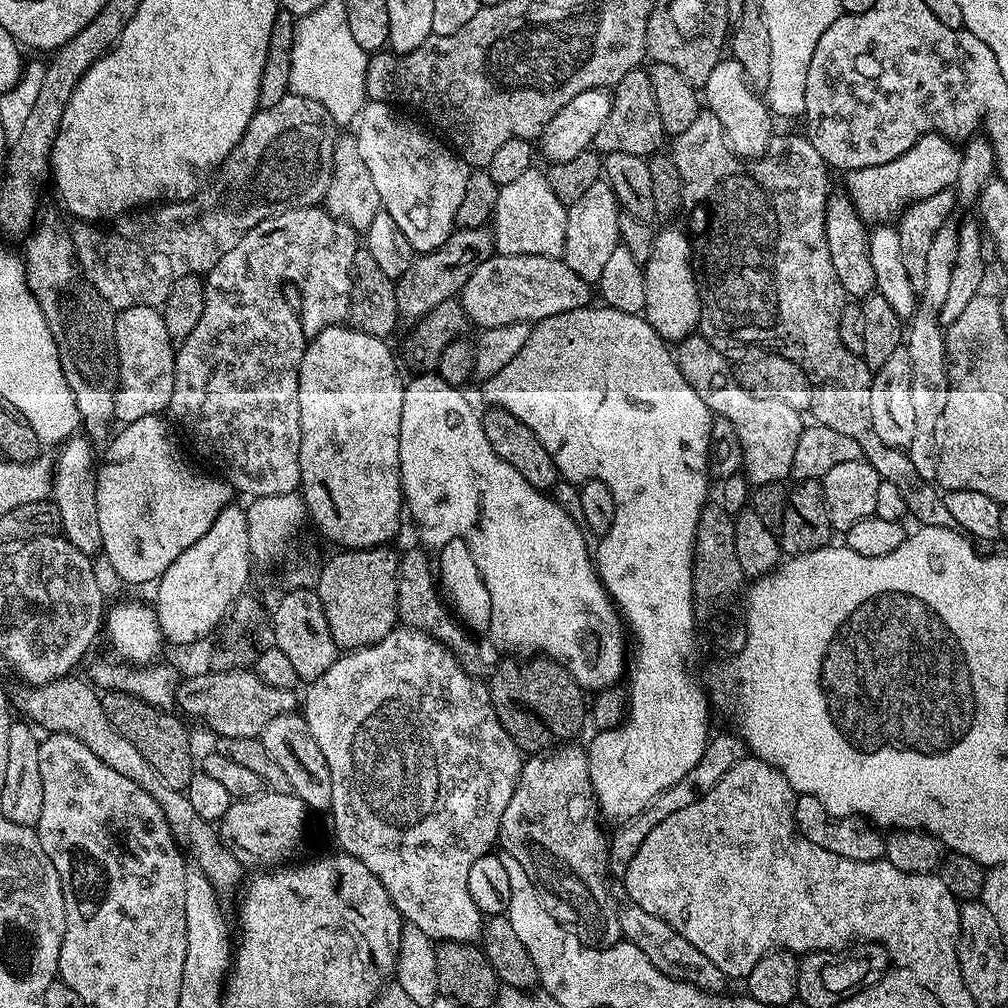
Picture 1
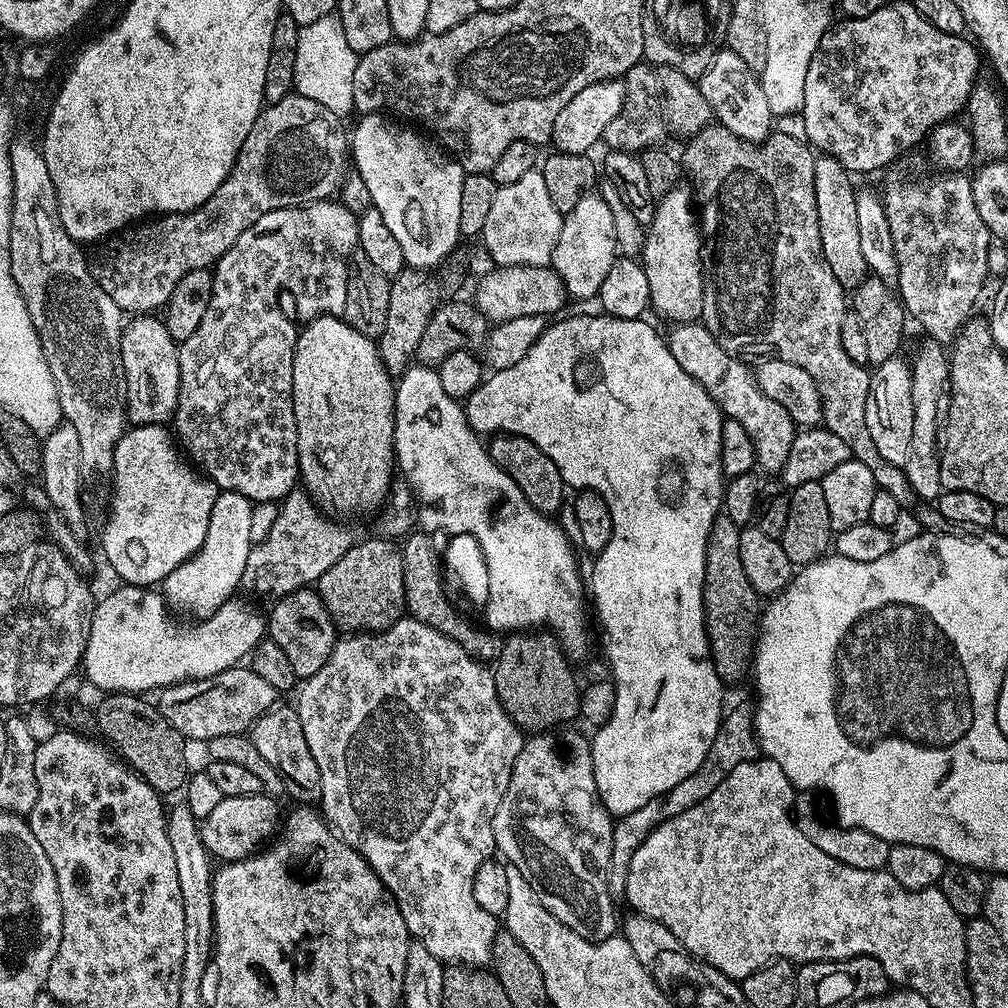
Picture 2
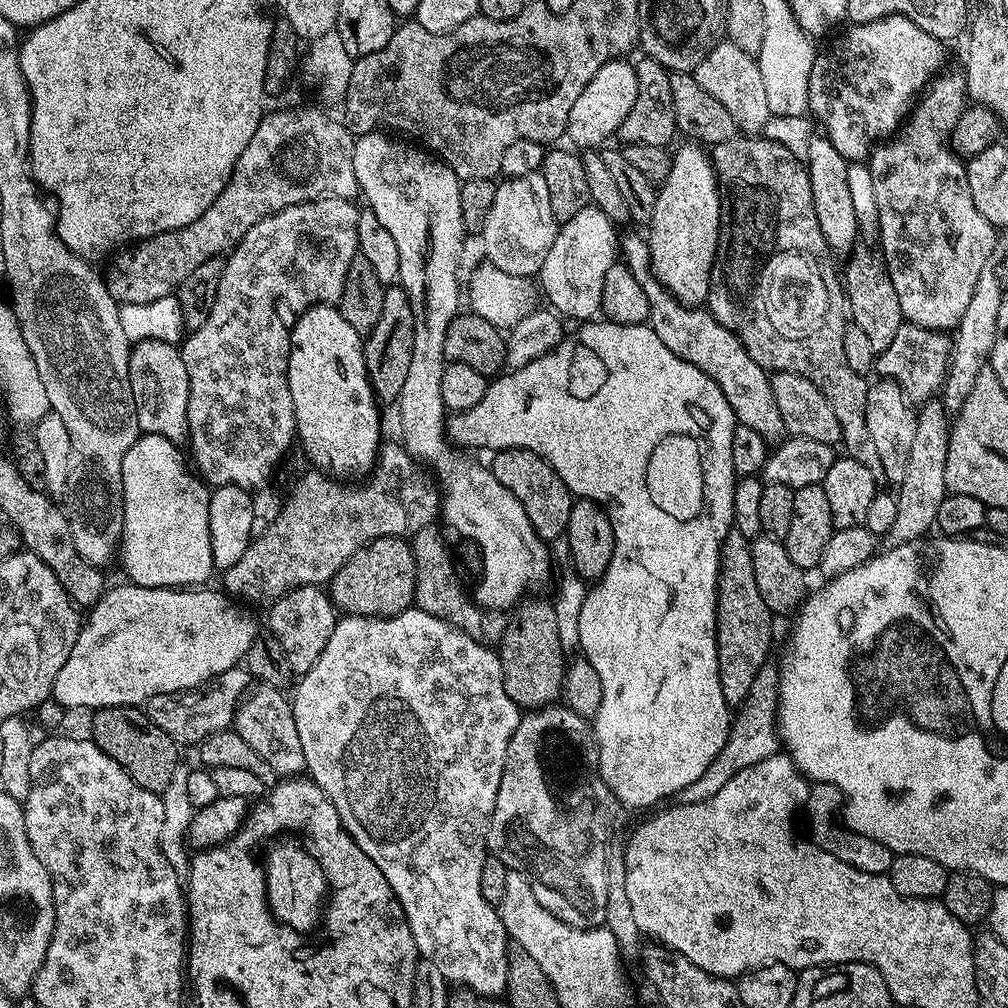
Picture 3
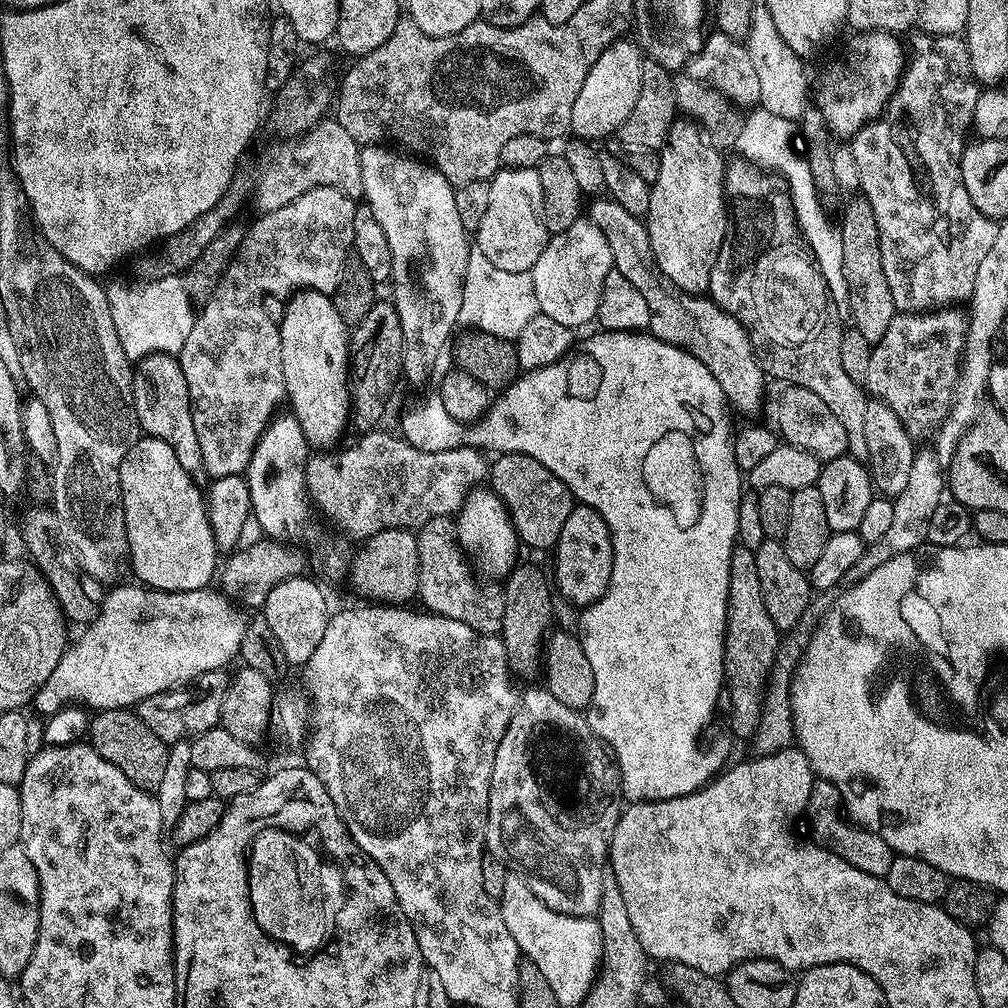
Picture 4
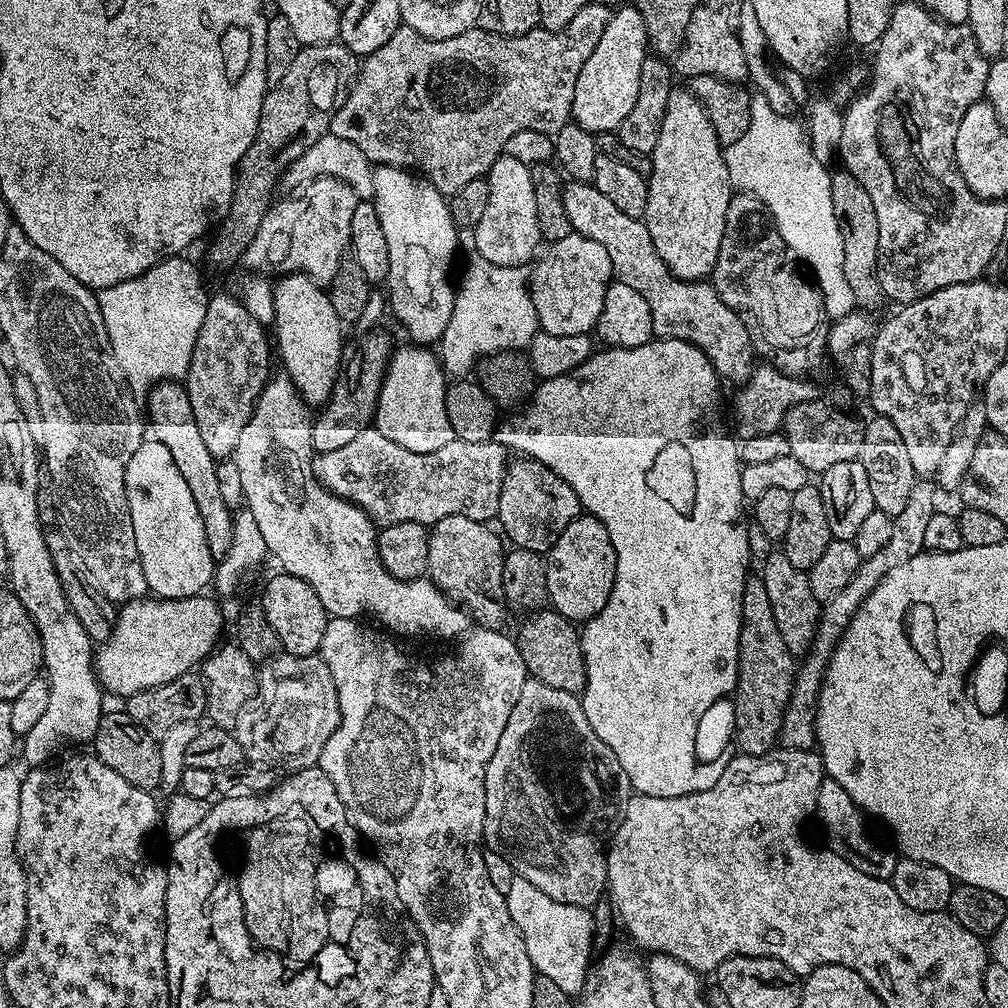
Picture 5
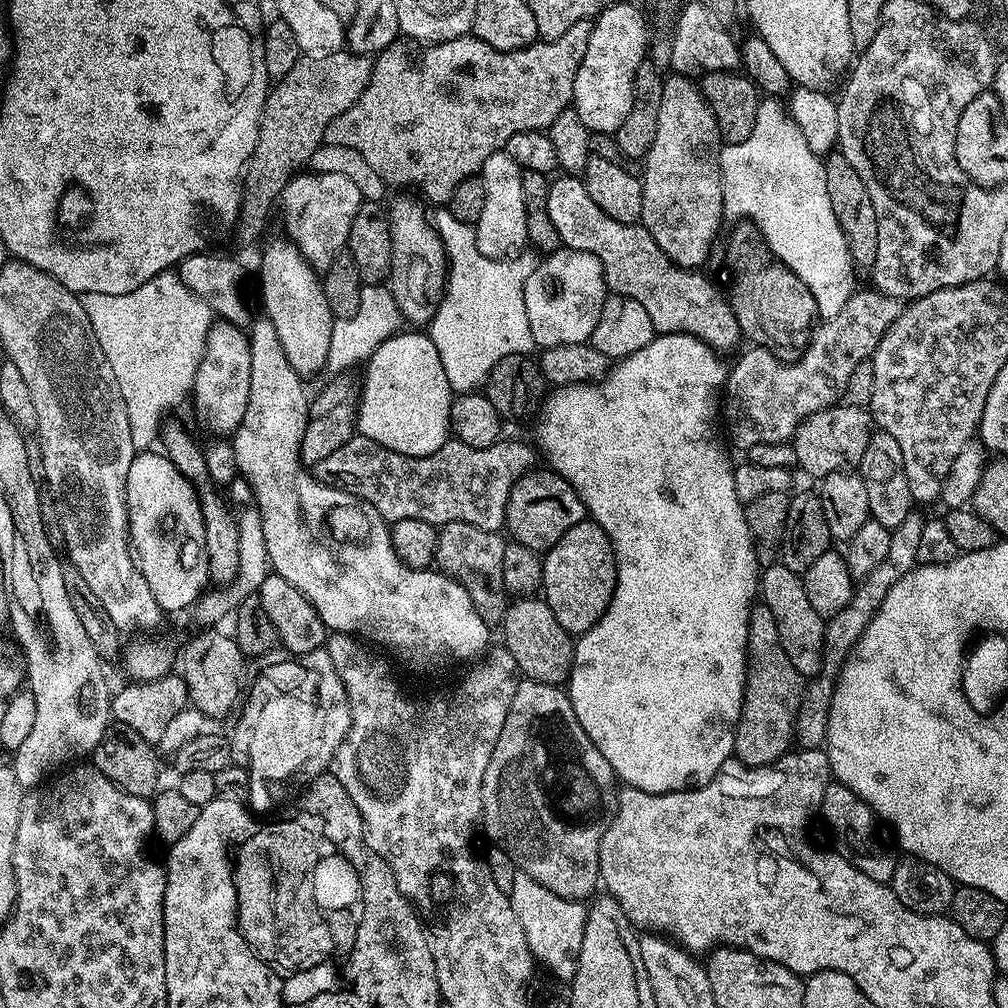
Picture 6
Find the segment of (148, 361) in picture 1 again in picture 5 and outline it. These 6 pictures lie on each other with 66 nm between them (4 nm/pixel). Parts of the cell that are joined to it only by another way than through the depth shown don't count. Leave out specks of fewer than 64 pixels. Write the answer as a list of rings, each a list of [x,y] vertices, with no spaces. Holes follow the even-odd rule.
[[[161,382],[146,393],[146,400],[148,400],[146,424],[150,429],[151,439],[162,442],[162,446],[170,450],[174,466],[178,466],[186,486],[190,486],[190,494],[194,494],[198,514],[202,514],[202,526],[206,530],[206,546],[210,546],[210,554],[213,558],[227,557],[234,548],[232,544],[234,514],[228,510],[230,502],[222,498],[222,488],[218,486],[216,469],[218,460],[210,454],[201,432],[198,431],[198,422],[194,422],[194,409],[190,407],[187,391],[179,383]]]

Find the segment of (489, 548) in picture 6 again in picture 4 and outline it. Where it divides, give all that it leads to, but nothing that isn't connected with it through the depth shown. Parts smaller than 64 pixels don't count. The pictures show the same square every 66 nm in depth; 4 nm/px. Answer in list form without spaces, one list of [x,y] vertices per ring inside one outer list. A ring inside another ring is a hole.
[[[451,516],[430,518],[416,532],[418,538],[418,598],[433,616],[454,618],[466,622],[470,630],[483,636],[494,636],[502,630],[504,593],[499,587],[488,589],[476,581],[468,565],[465,549],[458,531],[458,524]]]

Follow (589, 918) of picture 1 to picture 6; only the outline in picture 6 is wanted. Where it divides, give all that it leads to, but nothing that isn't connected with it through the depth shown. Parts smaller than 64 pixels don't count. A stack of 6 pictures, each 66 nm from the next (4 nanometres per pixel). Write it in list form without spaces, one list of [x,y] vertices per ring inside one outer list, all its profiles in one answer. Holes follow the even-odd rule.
[[[521,679],[516,685],[514,702],[510,702],[510,710],[506,714],[506,726],[502,726],[502,734],[498,734],[498,742],[494,742],[494,754],[490,754],[490,762],[486,766],[486,774],[482,778],[482,832],[492,839],[499,847],[510,854],[517,869],[530,874],[538,882],[542,882],[554,894],[567,900],[587,901],[597,891],[600,879],[600,839],[610,826],[612,816],[616,812],[618,795],[618,777],[616,771],[606,762],[602,750],[594,746],[594,742],[582,730],[582,722],[578,722],[578,714],[574,714],[574,706],[570,706],[570,698],[563,687],[546,685],[542,682]]]

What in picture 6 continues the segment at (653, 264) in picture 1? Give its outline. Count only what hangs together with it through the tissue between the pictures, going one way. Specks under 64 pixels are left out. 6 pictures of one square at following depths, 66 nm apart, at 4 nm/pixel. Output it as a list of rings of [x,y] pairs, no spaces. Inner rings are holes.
[[[688,74],[669,75],[662,86],[662,110],[658,110],[658,134],[654,138],[654,146],[648,151],[648,155],[642,161],[642,167],[644,167],[644,172],[642,171],[642,214],[640,215],[639,223],[654,238],[654,242],[658,242],[662,254],[666,254],[666,258],[670,258],[675,264],[683,268],[700,270],[705,267],[703,264],[707,262],[708,255],[712,252],[712,243],[715,242],[716,235],[720,232],[720,223],[725,223],[726,220],[722,178],[720,177],[721,147],[722,141],[718,130],[718,122],[714,118],[706,98],[700,93],[699,83]]]

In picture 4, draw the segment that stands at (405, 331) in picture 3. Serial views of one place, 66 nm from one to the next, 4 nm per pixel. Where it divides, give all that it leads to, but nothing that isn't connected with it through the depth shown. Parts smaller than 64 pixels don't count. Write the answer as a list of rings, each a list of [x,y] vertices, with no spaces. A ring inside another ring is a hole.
[[[377,299],[372,305],[370,314],[362,318],[350,332],[350,393],[351,393],[351,427],[357,428],[357,433],[373,431],[376,424],[384,416],[384,411],[388,408],[388,399],[392,396],[392,391],[396,388],[396,383],[402,379],[404,371],[404,339],[402,338],[402,322],[398,318],[396,305],[387,299]]]

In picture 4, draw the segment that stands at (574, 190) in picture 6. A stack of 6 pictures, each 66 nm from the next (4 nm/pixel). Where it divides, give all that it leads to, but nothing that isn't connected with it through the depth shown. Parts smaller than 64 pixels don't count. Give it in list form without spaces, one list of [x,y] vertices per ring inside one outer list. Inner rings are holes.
[[[596,198],[589,204],[592,205],[589,208],[587,205],[587,219],[596,224],[602,234],[606,234],[614,271],[623,274],[632,285],[638,286],[642,298],[646,298],[646,306],[650,306],[648,328],[651,335],[670,346],[678,346],[694,354],[694,358],[698,358],[698,362],[702,362],[702,366],[706,366],[706,370],[718,378],[722,394],[735,411],[736,408],[740,412],[754,411],[764,396],[766,373],[760,367],[744,327],[707,295],[682,290],[674,286],[666,274],[662,274],[650,246],[648,225],[641,217],[630,214],[630,210],[622,210],[622,206],[618,206],[618,202],[611,198]]]

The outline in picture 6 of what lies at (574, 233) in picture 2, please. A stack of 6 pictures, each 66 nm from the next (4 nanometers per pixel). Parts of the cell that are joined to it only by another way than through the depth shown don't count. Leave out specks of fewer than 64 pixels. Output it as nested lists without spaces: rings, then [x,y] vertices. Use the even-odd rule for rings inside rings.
[[[565,248],[547,253],[537,263],[534,274],[526,278],[524,301],[526,318],[530,318],[532,343],[537,349],[587,344],[598,326],[602,306],[606,299],[606,281],[602,262],[594,254]]]

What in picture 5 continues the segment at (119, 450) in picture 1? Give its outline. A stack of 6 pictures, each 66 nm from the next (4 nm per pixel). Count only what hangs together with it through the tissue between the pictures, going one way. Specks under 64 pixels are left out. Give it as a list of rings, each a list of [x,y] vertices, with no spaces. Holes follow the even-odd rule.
[[[145,439],[134,450],[130,462],[126,462],[126,502],[130,506],[130,522],[134,522],[134,542],[138,546],[138,559],[142,574],[146,574],[148,591],[159,599],[182,599],[199,596],[213,583],[214,558],[210,546],[206,546],[206,530],[202,526],[202,514],[190,494],[190,486],[174,466],[174,458],[162,442]]]

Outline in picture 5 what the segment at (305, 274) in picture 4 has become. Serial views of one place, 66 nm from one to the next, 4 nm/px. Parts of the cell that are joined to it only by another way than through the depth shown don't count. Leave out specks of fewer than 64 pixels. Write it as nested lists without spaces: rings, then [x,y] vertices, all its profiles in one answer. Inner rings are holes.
[[[327,176],[318,178],[303,188],[275,201],[269,208],[258,234],[250,242],[242,257],[243,267],[256,274],[291,274],[301,272],[315,284],[327,286],[332,283],[338,266],[349,251],[350,221],[354,215],[357,198],[346,182]],[[213,295],[209,299],[186,377],[194,422],[198,422],[198,431],[210,454],[217,458],[228,458],[235,453],[242,426],[246,426],[257,398],[270,379],[268,363],[274,360],[269,333],[268,336],[264,333],[265,325],[258,323],[233,296]]]

